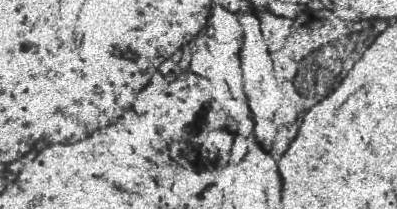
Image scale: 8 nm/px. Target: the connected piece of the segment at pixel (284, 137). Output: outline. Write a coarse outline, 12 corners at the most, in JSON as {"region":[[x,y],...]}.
{"region":[[285,125],[275,131],[273,151],[283,155],[289,143],[297,137],[295,125]]}

